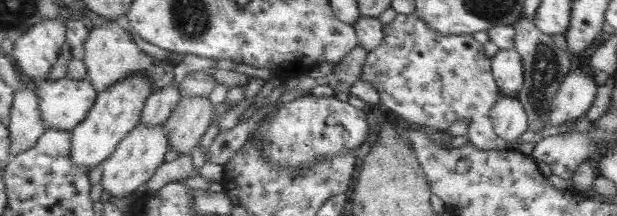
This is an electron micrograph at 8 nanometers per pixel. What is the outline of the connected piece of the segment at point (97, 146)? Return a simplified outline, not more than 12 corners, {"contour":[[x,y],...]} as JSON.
{"contour":[[145,72],[100,92],[71,131],[71,160],[89,172],[141,124]]}

